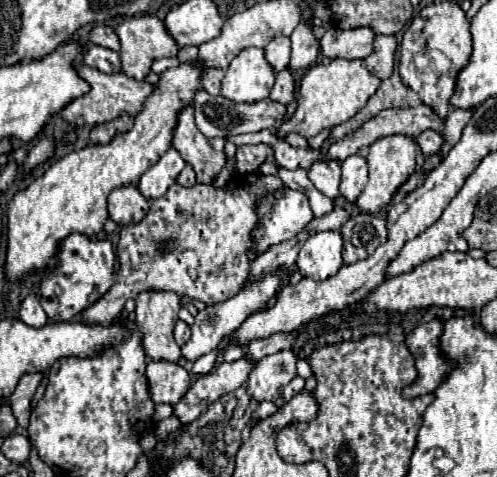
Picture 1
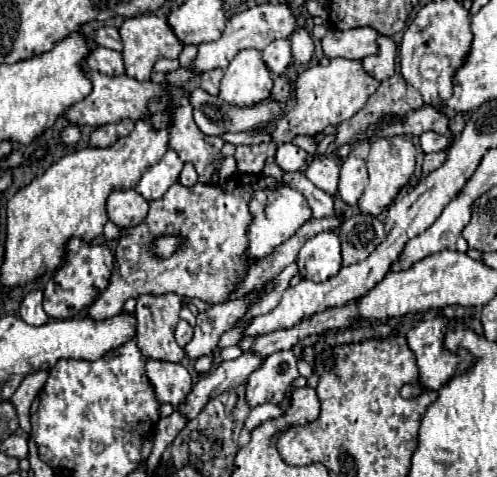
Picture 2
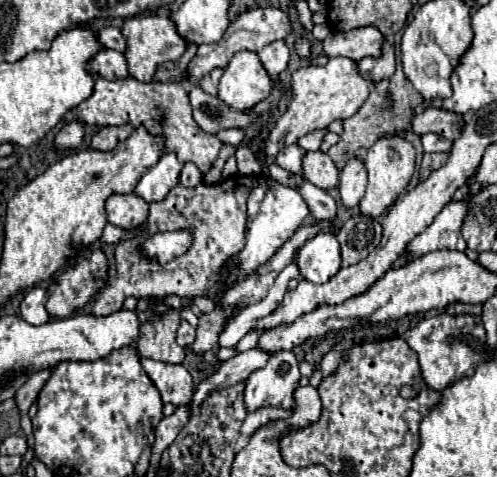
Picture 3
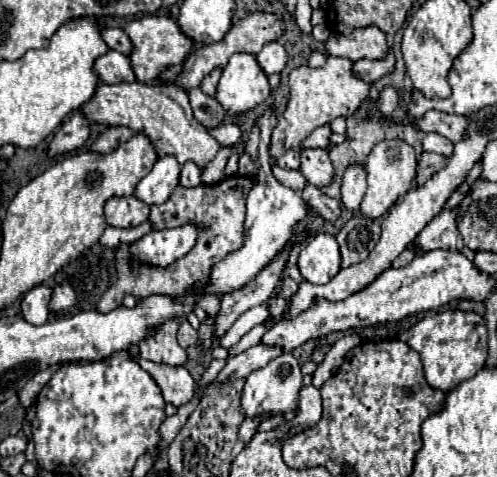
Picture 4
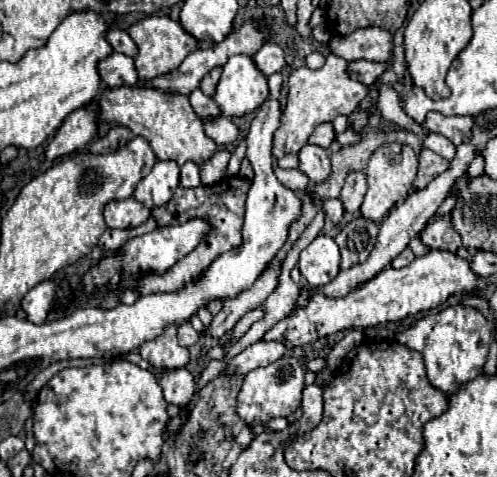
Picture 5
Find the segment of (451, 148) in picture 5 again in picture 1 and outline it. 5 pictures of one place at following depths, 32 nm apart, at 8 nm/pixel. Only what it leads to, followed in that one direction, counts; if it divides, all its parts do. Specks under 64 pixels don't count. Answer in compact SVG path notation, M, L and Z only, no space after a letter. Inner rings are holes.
M424 130L416 140L418 140L418 144L420 144L424 154L434 154L444 144L444 138L438 132L434 132L434 130Z

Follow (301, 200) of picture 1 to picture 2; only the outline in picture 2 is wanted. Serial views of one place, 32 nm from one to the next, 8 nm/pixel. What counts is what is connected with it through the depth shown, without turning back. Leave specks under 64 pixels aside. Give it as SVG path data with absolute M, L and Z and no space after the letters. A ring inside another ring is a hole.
M276 186L274 190L272 188L256 190L250 200L250 212L252 212L252 222L248 228L248 248L244 252L246 268L250 268L256 260L262 260L264 256L268 256L268 252L272 252L272 248L286 242L290 236L296 234L296 230L304 222L308 222L312 218L312 212L310 212L304 196L288 186Z

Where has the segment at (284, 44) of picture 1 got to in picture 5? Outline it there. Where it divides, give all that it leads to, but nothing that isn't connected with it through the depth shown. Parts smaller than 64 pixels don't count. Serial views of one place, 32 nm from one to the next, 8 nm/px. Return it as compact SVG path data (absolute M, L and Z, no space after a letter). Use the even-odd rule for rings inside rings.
M264 44L254 56L252 56L256 68L260 68L260 72L264 76L270 76L274 72L280 72L284 66L284 52L280 46L276 44Z

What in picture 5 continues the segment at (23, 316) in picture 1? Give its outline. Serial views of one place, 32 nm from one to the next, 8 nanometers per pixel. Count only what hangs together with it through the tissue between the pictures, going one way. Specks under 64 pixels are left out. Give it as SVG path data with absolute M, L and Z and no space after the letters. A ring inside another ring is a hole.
M54 278L54 280L44 280L40 284L36 284L22 300L22 310L28 314L28 320L34 324L42 324L46 322L46 316L52 308L54 296L58 292L58 288L62 286L64 280Z

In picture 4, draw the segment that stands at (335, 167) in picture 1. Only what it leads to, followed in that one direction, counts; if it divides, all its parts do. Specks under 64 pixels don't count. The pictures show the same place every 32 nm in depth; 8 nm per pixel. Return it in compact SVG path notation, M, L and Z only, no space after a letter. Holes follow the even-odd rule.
M302 148L300 152L300 172L314 186L326 186L334 178L334 168L328 158L328 150L322 148Z

